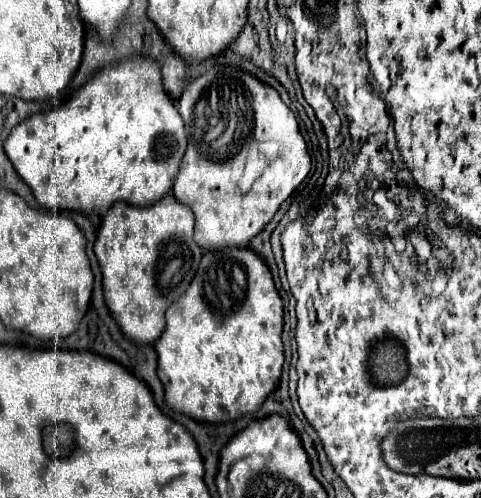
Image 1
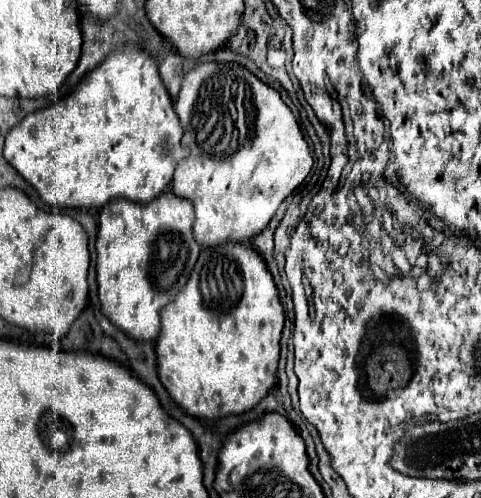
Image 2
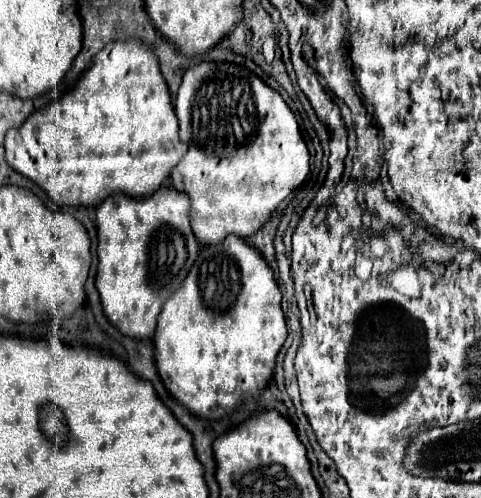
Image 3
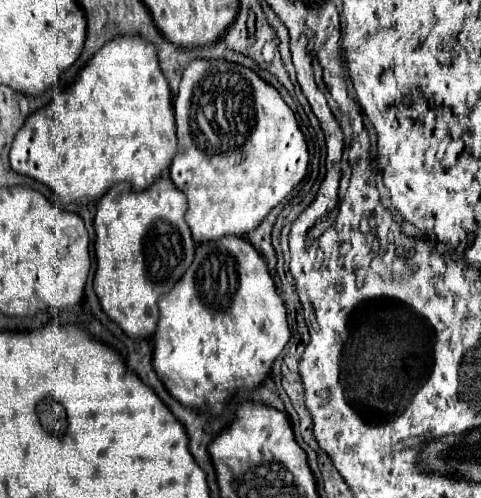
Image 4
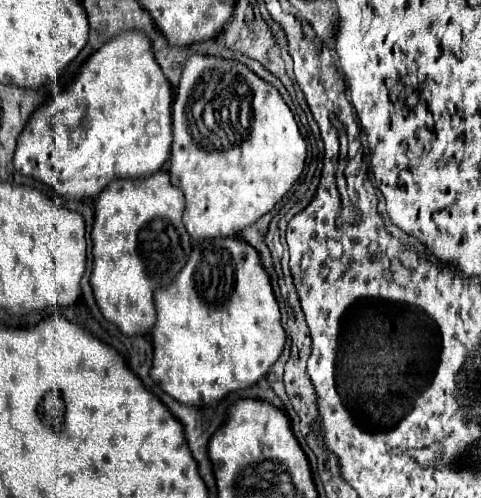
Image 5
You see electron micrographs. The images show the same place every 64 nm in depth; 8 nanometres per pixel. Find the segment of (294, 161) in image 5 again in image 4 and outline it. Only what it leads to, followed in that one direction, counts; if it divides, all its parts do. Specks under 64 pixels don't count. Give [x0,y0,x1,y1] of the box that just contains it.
[170,60,308,242]

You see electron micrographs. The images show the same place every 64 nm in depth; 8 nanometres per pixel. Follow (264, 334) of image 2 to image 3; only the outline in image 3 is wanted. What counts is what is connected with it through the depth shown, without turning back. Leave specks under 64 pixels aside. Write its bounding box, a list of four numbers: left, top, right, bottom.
[154,236,288,418]

